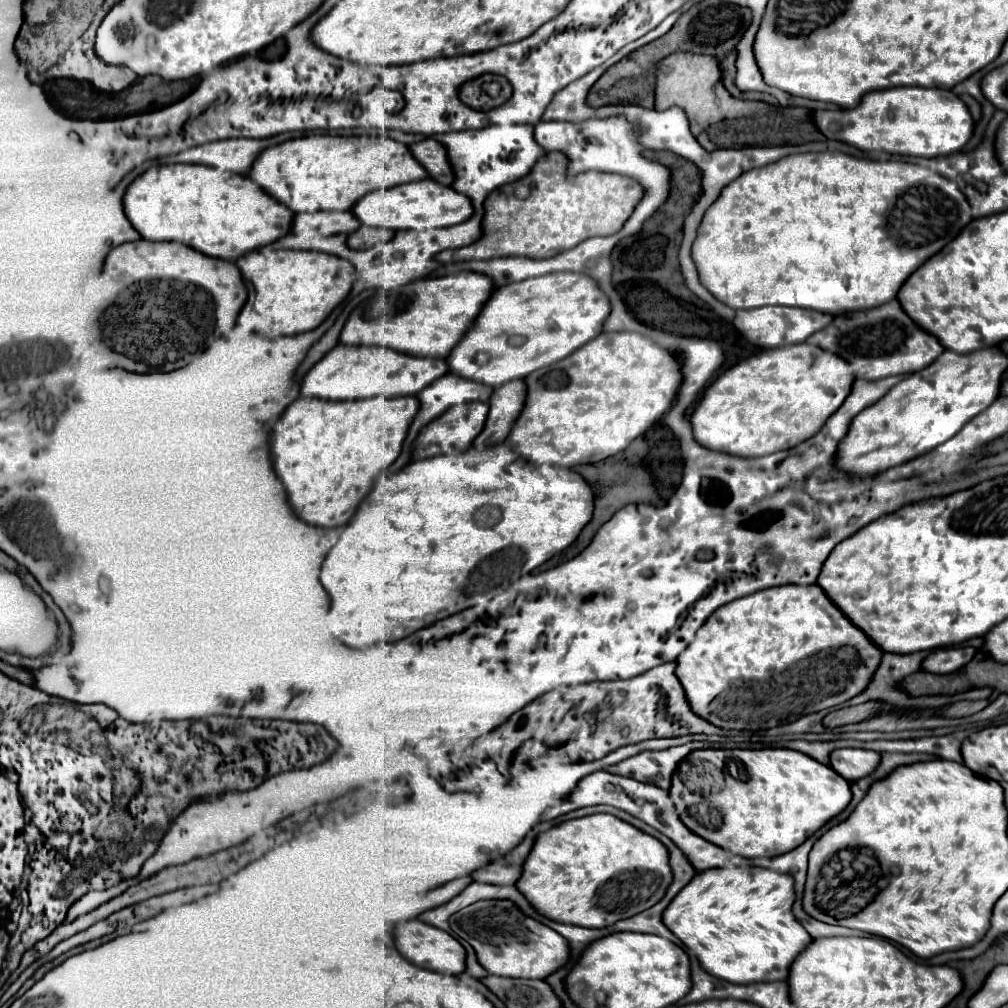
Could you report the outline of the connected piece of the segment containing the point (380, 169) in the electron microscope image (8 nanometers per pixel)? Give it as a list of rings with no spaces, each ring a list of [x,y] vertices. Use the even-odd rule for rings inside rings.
[[[310,135],[290,139],[262,151],[250,169],[250,177],[294,213],[302,213],[330,209],[348,211],[364,195],[376,189],[388,189],[416,179],[426,179],[428,171],[412,157],[408,145],[386,135]]]

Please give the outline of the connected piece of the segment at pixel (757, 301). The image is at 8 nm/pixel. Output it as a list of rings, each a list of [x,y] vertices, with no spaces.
[[[798,153],[784,157],[776,163],[764,165],[760,169],[752,169],[740,179],[734,179],[732,185],[724,187],[720,197],[714,201],[714,205],[706,211],[702,225],[698,229],[698,237],[692,247],[692,255],[696,261],[696,267],[700,271],[700,281],[708,291],[734,309],[752,309],[752,307],[764,307],[764,305],[788,305],[788,307],[804,307],[814,309],[830,315],[840,315],[846,311],[862,311],[868,307],[876,307],[880,303],[892,301],[902,283],[932,255],[936,255],[944,245],[948,245],[968,223],[972,221],[972,209],[968,199],[962,191],[958,191],[956,183],[950,179],[940,177],[938,173],[924,169],[920,165],[902,163],[902,161],[870,161],[870,159],[858,159],[846,153]]]

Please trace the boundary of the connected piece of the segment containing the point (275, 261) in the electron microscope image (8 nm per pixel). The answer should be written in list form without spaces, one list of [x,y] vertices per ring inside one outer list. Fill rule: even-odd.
[[[260,249],[242,255],[236,265],[250,289],[238,325],[268,335],[298,335],[316,329],[346,299],[354,283],[352,263],[316,251]]]

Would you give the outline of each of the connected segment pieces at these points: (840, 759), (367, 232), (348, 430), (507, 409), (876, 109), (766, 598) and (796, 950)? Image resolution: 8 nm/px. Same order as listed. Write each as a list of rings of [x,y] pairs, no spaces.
[[[836,749],[830,755],[830,765],[836,773],[840,773],[848,781],[858,781],[870,775],[880,763],[878,751],[866,749]]]
[[[360,227],[358,231],[350,233],[348,235],[348,245],[352,249],[368,249],[372,245],[378,245],[378,243],[384,243],[388,239],[394,237],[396,231],[392,229],[380,229],[380,227]]]
[[[298,397],[282,415],[272,431],[272,463],[274,471],[286,487],[290,505],[296,515],[310,525],[340,527],[350,521],[356,507],[372,491],[380,471],[390,467],[408,435],[408,427],[418,411],[418,397],[372,397],[358,401],[324,401],[312,397]]]
[[[524,379],[508,381],[496,387],[488,405],[490,405],[490,413],[484,431],[476,437],[474,445],[480,443],[494,445],[494,443],[502,443],[508,437],[508,431],[512,429],[516,415],[520,415],[520,407],[524,407]]]
[[[894,87],[872,91],[862,103],[846,111],[816,111],[814,121],[828,139],[846,141],[864,151],[886,151],[916,157],[958,153],[974,133],[974,119],[966,103],[950,89]]]
[[[782,585],[756,591],[716,609],[698,629],[694,641],[676,657],[676,677],[680,677],[692,711],[708,723],[720,729],[758,731],[792,723],[862,693],[880,657],[882,651],[846,619],[818,585]]]
[[[722,867],[698,873],[688,887],[684,887],[676,899],[666,907],[662,919],[670,931],[696,953],[700,965],[730,983],[754,983],[788,979],[794,959],[814,941],[808,931],[792,915],[794,903],[794,879],[786,873],[778,873],[762,867]]]

